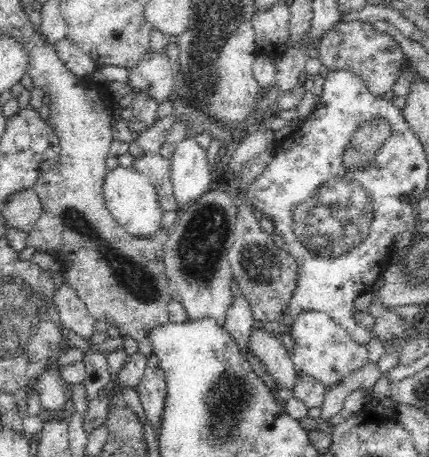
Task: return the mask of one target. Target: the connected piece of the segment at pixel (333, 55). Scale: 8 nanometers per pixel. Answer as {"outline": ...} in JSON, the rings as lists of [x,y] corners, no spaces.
{"outline":[[[341,21],[333,28],[329,29],[321,38],[318,48],[318,58],[322,62],[322,69],[324,71],[345,70],[355,73],[359,76],[375,95],[383,96],[387,91],[391,90],[393,84],[397,81],[399,75],[404,71],[403,61],[407,60],[406,56],[401,50],[401,46],[397,41],[393,40],[389,34],[379,32],[369,22],[359,21]]]}

